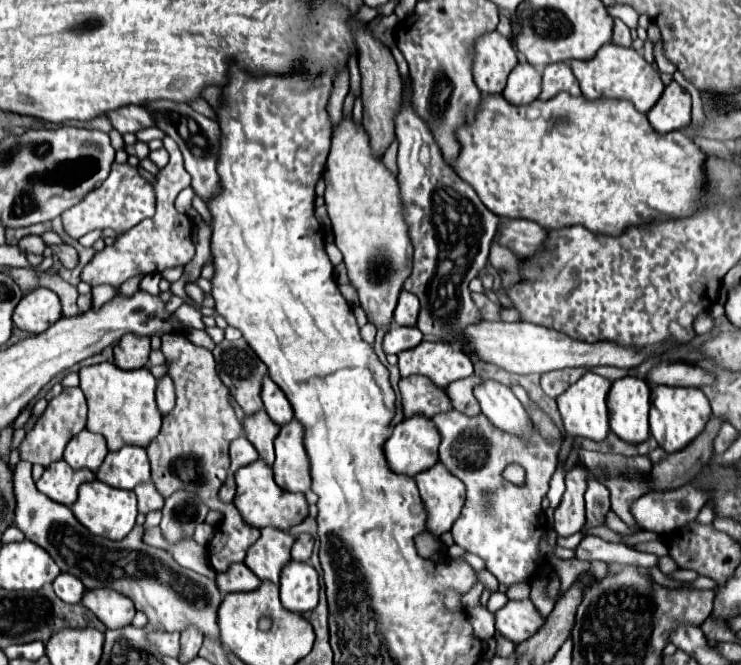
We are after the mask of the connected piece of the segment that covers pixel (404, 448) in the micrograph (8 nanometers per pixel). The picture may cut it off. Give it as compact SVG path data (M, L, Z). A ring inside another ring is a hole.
M413 416L393 428L391 438L383 444L387 466L395 474L415 476L439 462L439 432L425 416Z

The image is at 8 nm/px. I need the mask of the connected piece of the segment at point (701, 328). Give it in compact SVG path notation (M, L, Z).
M704 312L703 314L700 314L694 324L693 324L693 328L696 332L696 334L700 335L700 334L705 334L709 331L711 331L714 327L714 321L712 316L707 313Z

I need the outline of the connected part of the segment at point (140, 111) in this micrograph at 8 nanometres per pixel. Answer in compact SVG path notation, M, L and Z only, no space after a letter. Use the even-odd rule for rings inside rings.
M121 106L121 110L113 110L105 116L109 118L109 122L113 122L113 128L121 134L153 126L153 118L143 106Z

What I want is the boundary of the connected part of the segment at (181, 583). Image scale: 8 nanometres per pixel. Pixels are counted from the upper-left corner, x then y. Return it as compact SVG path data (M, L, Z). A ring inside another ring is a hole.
M19 462L15 466L13 484L15 492L21 492L21 496L15 496L15 526L25 534L27 540L47 550L61 572L71 572L89 590L103 586L119 590L135 602L137 610L143 610L149 616L149 624L153 626L161 624L169 632L181 632L185 626L195 624L203 632L203 636L219 640L217 608L223 596L215 586L215 580L179 566L167 550L147 546L141 540L141 526L135 526L135 530L121 542L93 536L85 526L77 522L71 508L45 498L45 494L35 488L29 462Z

